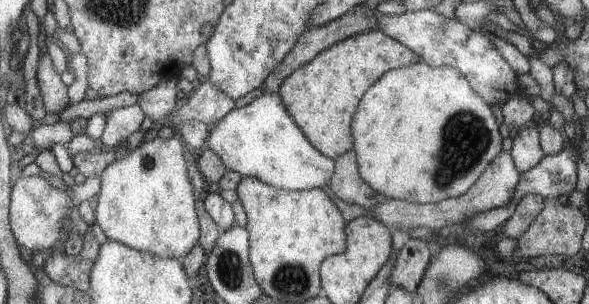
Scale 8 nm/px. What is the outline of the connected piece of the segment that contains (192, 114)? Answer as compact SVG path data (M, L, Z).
M207 79L204 82L197 80L194 90L191 98L183 99L175 108L177 118L182 122L199 120L210 127L235 106L234 100Z

